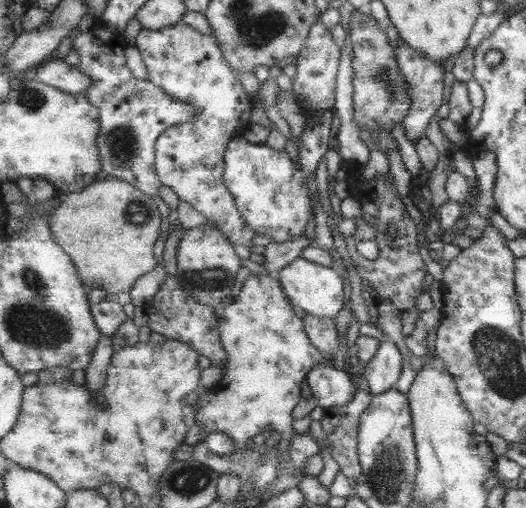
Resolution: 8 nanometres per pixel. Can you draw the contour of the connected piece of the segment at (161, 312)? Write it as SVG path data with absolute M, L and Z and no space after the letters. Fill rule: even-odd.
M168 275L165 282L161 284L161 290L143 307L143 310L148 315L147 325L152 331L166 339L190 344L201 355L207 357L213 366L225 370L229 354L222 342L220 317L215 313L213 306L207 306L204 302L197 301L195 296L185 290L177 275Z

